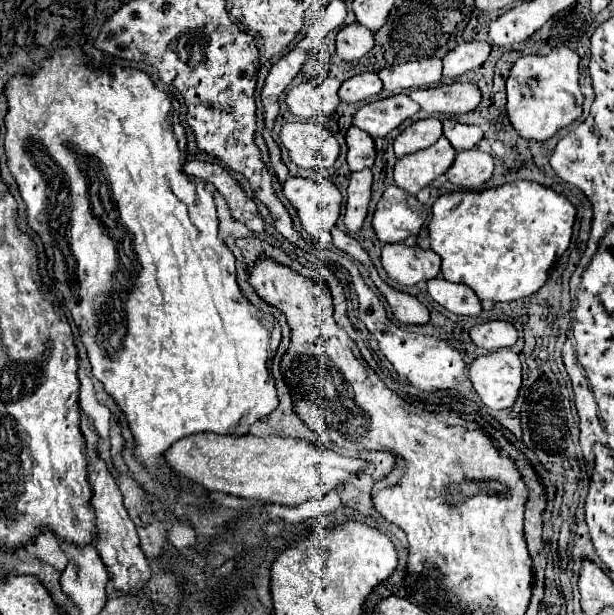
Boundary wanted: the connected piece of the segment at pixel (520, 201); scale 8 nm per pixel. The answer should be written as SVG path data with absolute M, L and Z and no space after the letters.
M514 181L486 191L454 191L436 199L428 223L430 249L442 257L442 277L464 283L480 301L524 299L546 283L572 239L576 207L534 181Z

